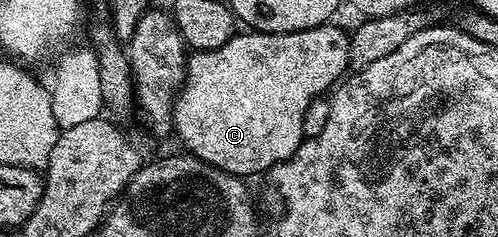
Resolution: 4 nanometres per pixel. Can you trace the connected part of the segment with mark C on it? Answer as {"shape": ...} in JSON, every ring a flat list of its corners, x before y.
{"shape":[[333,22,324,23,320,27,304,29,303,31,293,31,292,33,268,33,267,31,247,30,247,35,236,33,220,49,211,51,194,51,186,61,186,82,183,83,178,98,174,100,174,131,182,138,182,143,189,154,194,155,200,161,212,165,216,169,224,169,228,173,239,177,254,175,257,171,269,172,271,167,282,163,285,159,290,159,296,153,298,146,302,144,304,132,302,126,306,123,306,114,310,111,314,99,318,99,322,94,325,96,347,74,350,67,348,49,350,48,349,34,340,28,334,27]]}

